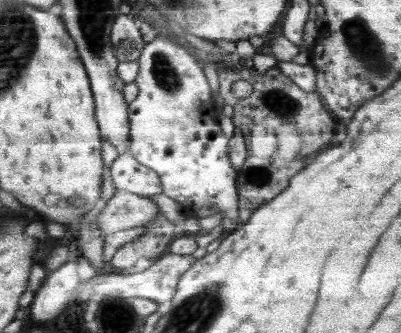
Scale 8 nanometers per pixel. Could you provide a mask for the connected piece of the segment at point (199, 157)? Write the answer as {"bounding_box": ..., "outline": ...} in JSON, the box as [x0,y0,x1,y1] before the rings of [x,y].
{"bounding_box":[128,34,242,234],"outline":[[[160,34],[148,42],[143,56],[136,61],[139,71],[134,81],[138,85],[138,94],[128,104],[131,129],[128,151],[140,164],[158,173],[162,194],[183,207],[194,208],[198,217],[222,214],[224,234],[230,233],[242,224],[239,219],[239,173],[228,156],[228,138],[218,126],[216,106],[212,104],[210,86],[202,68],[196,64],[194,56],[188,54],[186,46],[178,46]]]}

